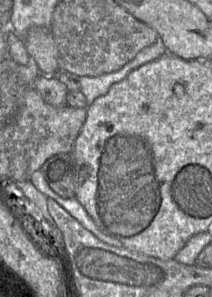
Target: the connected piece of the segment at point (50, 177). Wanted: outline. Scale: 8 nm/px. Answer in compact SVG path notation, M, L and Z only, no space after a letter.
M70 153L49 158L40 168L50 188L65 199L74 199L78 189L78 165Z

